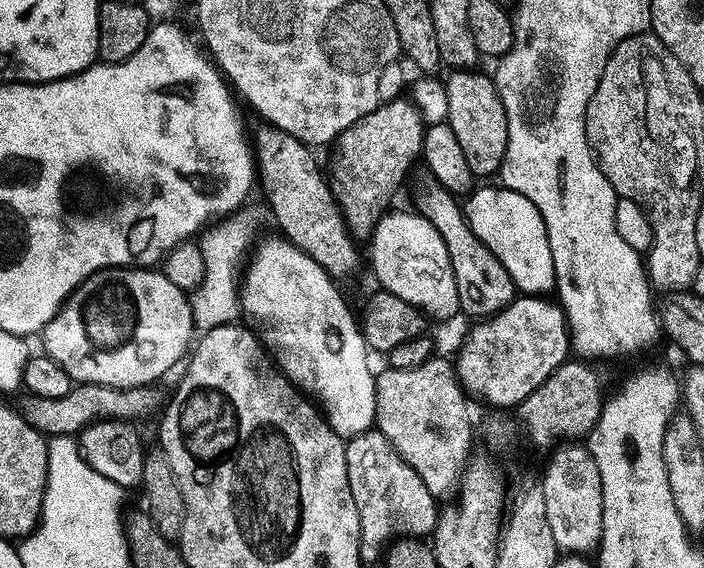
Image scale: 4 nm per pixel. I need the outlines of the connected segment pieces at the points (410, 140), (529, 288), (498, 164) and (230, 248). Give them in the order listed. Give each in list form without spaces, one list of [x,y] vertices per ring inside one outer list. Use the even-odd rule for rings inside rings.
[[[401,98],[393,104],[386,104],[376,109],[374,114],[362,118],[350,130],[346,130],[340,139],[335,141],[336,161],[330,172],[330,185],[335,193],[336,201],[343,212],[353,239],[357,242],[371,241],[376,234],[380,219],[389,211],[392,199],[400,188],[400,183],[408,176],[408,171],[423,157],[423,142],[426,131],[424,114],[411,99]]]
[[[480,186],[467,197],[463,210],[474,234],[488,247],[490,254],[494,254],[494,258],[498,258],[498,262],[506,266],[510,278],[523,295],[543,297],[557,291],[556,267],[548,237],[548,224],[538,206],[530,202],[530,198],[503,186]]]
[[[456,70],[452,77],[446,80],[449,94],[449,116],[447,124],[452,128],[462,151],[466,154],[467,165],[476,178],[492,176],[504,167],[504,159],[508,153],[508,119],[506,110],[502,106],[500,91],[496,89],[496,81],[491,75],[483,76],[480,70]]]
[[[250,202],[244,205],[234,215],[209,225],[201,233],[198,243],[204,258],[204,280],[191,297],[192,319],[201,335],[224,325],[237,323],[241,319],[239,316],[242,316],[242,298],[240,273],[238,274],[240,263],[242,268],[253,248],[259,243],[260,233],[266,228],[273,229],[277,225],[275,214],[268,204],[256,203]]]

